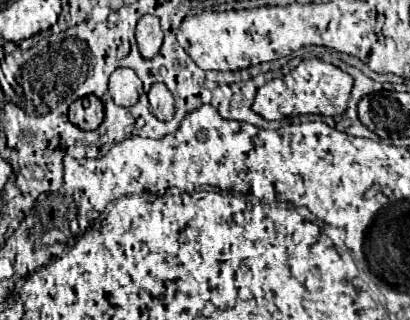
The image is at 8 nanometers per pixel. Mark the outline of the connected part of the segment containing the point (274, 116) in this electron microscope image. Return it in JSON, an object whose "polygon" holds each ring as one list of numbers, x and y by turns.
{"polygon":[[312,57,312,59,304,59,288,75,272,79,264,87,260,87,252,103,252,111,268,121,278,121,284,117,294,117,304,113,336,117,346,113,352,87,354,87,354,79,348,73,334,67,332,63]]}

